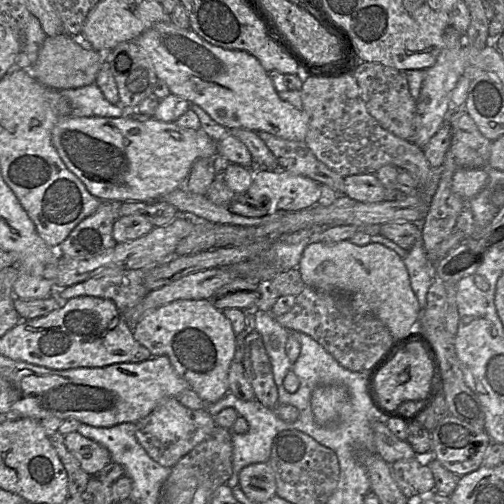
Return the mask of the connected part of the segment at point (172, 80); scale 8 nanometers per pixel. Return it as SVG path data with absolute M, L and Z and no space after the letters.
M170 16L167 21L152 25L134 41L153 66L157 79L162 80L172 94L200 106L219 125L229 130L264 131L290 141L305 140L308 130L306 112L279 97L268 73L250 53L214 46L191 29L177 27L170 21Z

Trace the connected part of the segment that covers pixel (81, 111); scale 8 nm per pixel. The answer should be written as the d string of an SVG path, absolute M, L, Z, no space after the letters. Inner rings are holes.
M94 83L80 88L59 90L70 102L73 117L121 117L123 108L110 103Z

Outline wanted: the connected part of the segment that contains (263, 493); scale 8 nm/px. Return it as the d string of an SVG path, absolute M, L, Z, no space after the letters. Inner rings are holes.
M253 463L242 469L239 487L256 502L266 502L277 495L277 482L270 463Z

